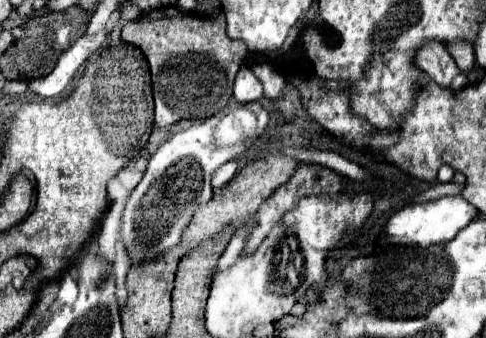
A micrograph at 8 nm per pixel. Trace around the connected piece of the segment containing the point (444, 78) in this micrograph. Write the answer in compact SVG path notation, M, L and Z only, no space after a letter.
M431 40L415 50L415 64L423 72L427 72L439 86L451 86L451 80L459 74L453 58L437 40Z

